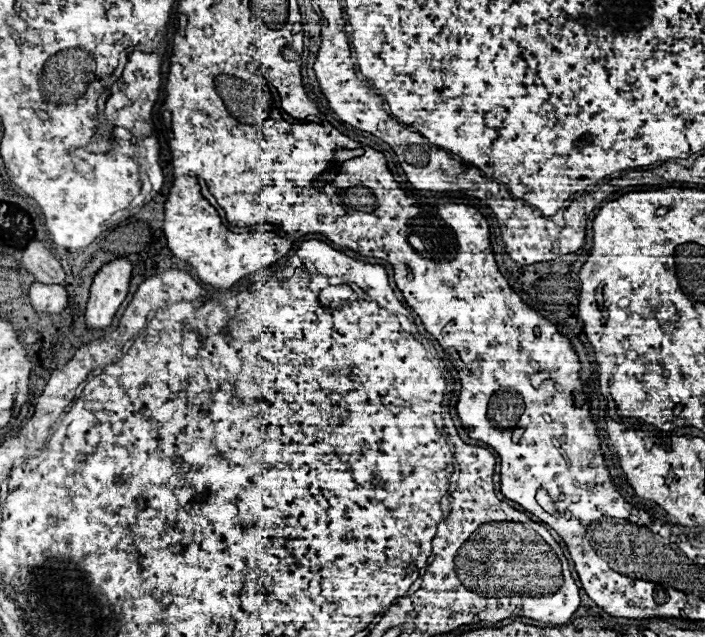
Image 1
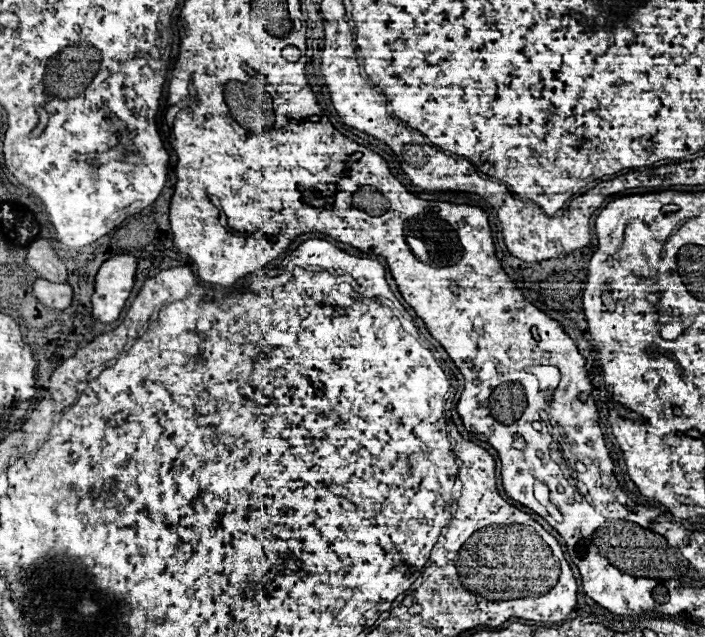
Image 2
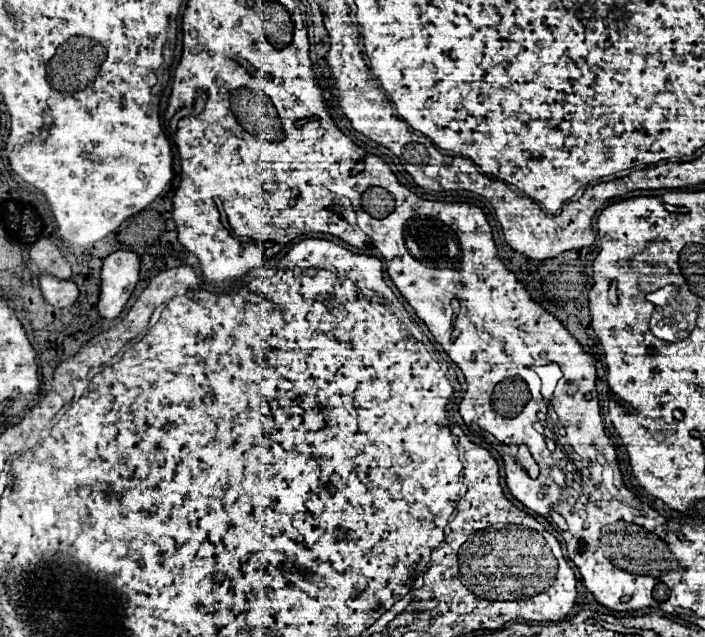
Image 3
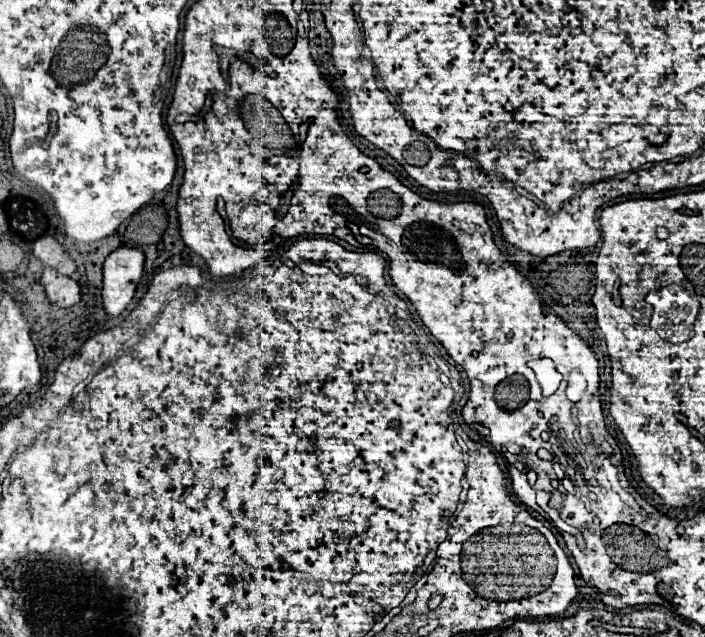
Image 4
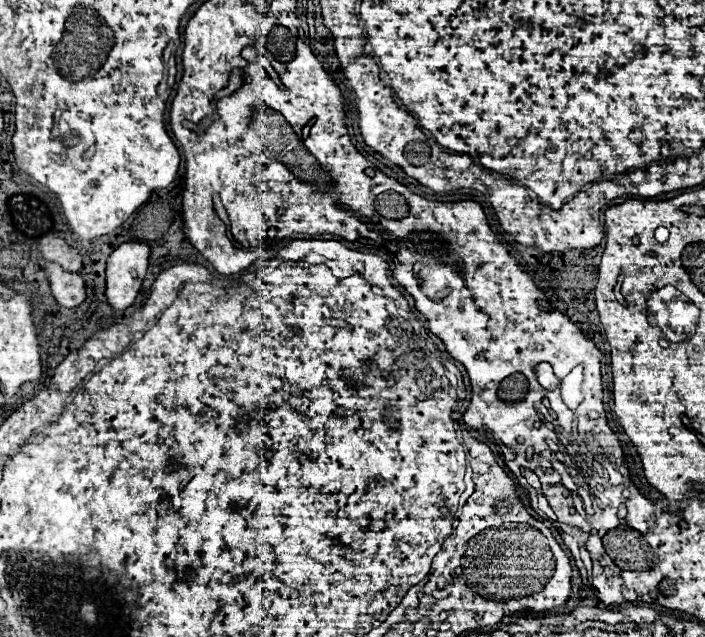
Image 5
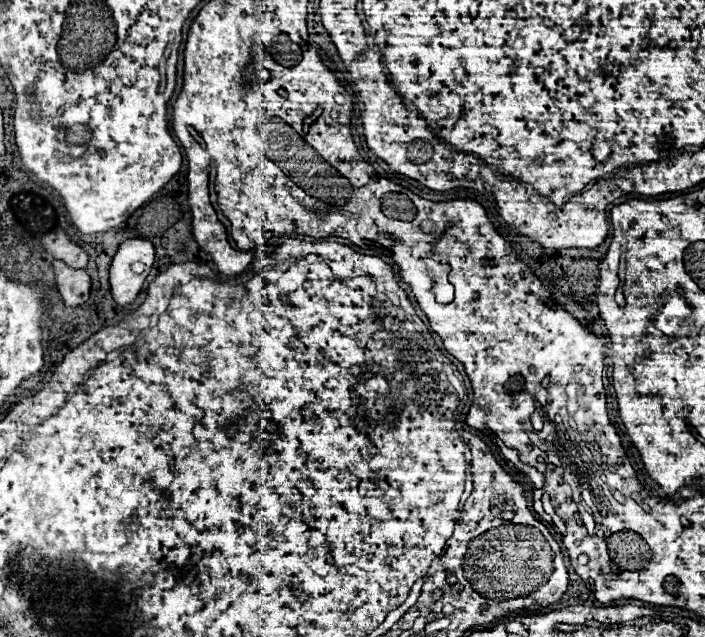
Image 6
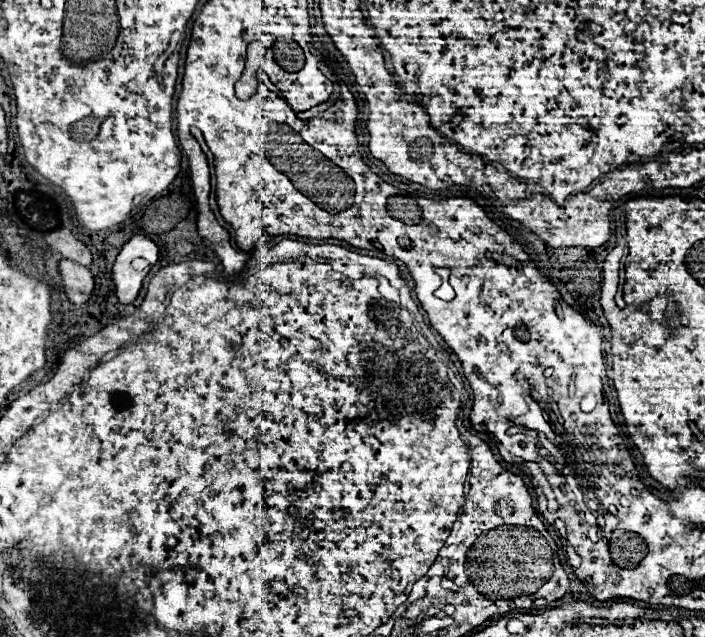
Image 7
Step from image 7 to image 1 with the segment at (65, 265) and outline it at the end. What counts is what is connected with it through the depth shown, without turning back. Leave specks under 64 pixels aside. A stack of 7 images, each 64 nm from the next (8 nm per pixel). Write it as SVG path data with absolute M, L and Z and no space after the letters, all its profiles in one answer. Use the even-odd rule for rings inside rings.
M34 282L30 286L30 302L38 314L60 314L68 306L68 294L64 286L50 286Z

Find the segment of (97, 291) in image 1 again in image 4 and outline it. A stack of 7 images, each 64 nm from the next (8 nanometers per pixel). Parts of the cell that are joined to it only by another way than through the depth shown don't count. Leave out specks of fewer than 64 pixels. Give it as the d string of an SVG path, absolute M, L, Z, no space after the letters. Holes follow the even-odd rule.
M118 248L104 262L102 300L108 316L118 316L130 304L140 282L144 254L134 248Z

